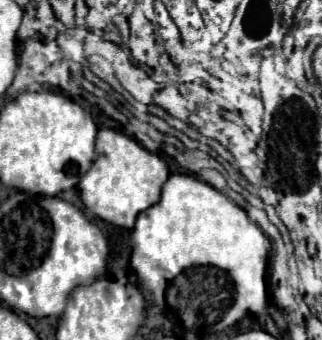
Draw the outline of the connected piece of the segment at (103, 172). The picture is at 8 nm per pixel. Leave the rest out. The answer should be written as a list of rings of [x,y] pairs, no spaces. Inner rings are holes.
[[[102,128],[96,136],[96,154],[98,158],[94,160],[92,168],[80,178],[80,198],[86,206],[86,210],[90,210],[94,216],[114,224],[114,226],[122,226],[122,228],[132,228],[134,222],[136,222],[136,216],[150,208],[152,204],[156,204],[160,200],[160,190],[164,186],[164,182],[168,180],[170,172],[168,172],[168,166],[166,162],[154,154],[154,152],[148,152],[144,146],[140,146],[134,138],[122,134],[122,132],[116,132],[112,128]]]

